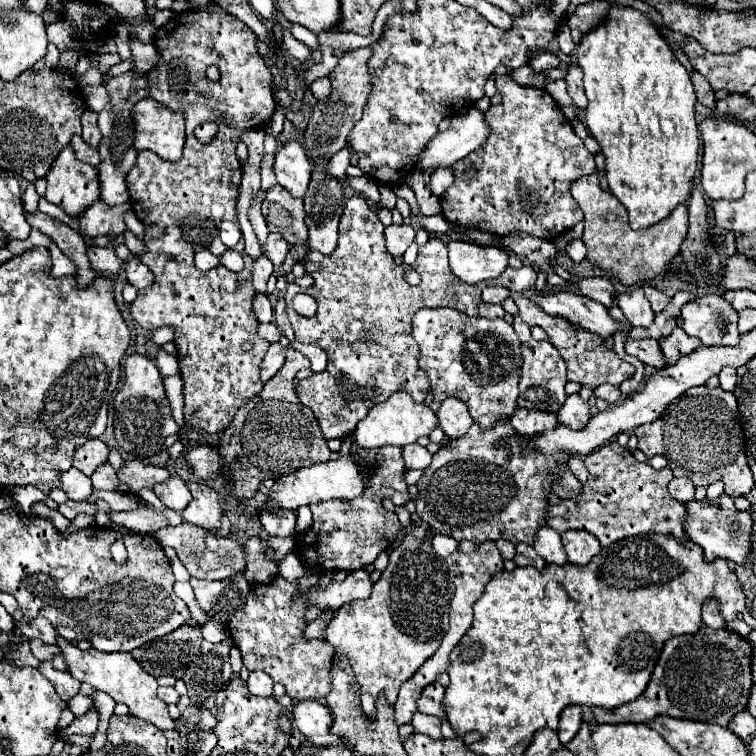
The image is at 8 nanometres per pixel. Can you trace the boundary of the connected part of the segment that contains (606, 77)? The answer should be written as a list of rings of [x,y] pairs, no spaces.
[[[612,5],[610,17],[600,27],[586,33],[576,47],[576,59],[584,71],[584,91],[588,107],[584,121],[606,157],[608,189],[628,211],[632,229],[644,229],[664,221],[678,205],[690,199],[698,163],[698,127],[694,117],[696,93],[690,75],[664,43],[646,13]]]

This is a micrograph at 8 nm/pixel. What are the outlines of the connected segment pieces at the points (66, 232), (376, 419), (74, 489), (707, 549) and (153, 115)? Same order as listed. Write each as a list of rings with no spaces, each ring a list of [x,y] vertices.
[[[40,211],[36,215],[26,215],[26,221],[34,229],[48,235],[70,259],[74,259],[74,265],[78,267],[74,277],[80,287],[88,287],[92,283],[92,279],[98,277],[98,273],[90,271],[90,261],[86,259],[86,243],[82,237],[78,237],[78,233],[74,229],[70,229],[68,225],[64,225],[58,219],[44,215]]]
[[[394,393],[390,395],[390,399],[386,399],[384,403],[376,403],[366,419],[362,419],[356,427],[356,445],[366,447],[366,449],[376,449],[382,445],[396,445],[396,447],[404,447],[408,443],[416,443],[420,437],[430,435],[434,429],[438,427],[438,417],[436,413],[426,405],[426,403],[414,403],[412,395],[408,393]]]
[[[74,467],[60,473],[60,481],[62,481],[62,491],[68,495],[70,501],[84,501],[92,495],[90,477],[86,477],[82,471]]]
[[[720,495],[718,499],[690,501],[684,503],[684,507],[686,507],[686,535],[690,541],[702,547],[706,561],[712,561],[716,557],[732,559],[734,563],[750,561],[750,539],[752,539],[750,511],[738,511],[728,495]]]
[[[140,99],[134,105],[132,119],[134,119],[134,149],[136,151],[148,149],[166,161],[178,161],[182,157],[184,139],[186,139],[182,113],[174,113],[166,109],[162,103],[156,103],[154,99]]]

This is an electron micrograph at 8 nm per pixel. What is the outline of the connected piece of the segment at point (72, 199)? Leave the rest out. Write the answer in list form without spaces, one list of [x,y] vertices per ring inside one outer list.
[[[70,145],[56,157],[46,175],[46,181],[46,201],[58,205],[70,217],[82,215],[86,207],[100,199],[98,171],[88,163],[78,161]]]

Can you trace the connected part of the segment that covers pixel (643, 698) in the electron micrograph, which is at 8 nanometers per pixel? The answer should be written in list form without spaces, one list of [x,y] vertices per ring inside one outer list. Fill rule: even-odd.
[[[702,625],[698,633],[702,635],[682,635],[668,639],[652,671],[646,691],[638,699],[624,703],[622,707],[614,707],[614,711],[592,707],[594,721],[590,723],[590,727],[606,723],[608,719],[620,719],[620,715],[634,715],[634,721],[638,723],[646,723],[658,715],[668,715],[676,719],[704,721],[726,727],[730,719],[736,713],[744,711],[748,705],[752,689],[752,645],[744,637],[732,633],[730,629],[716,631]]]

